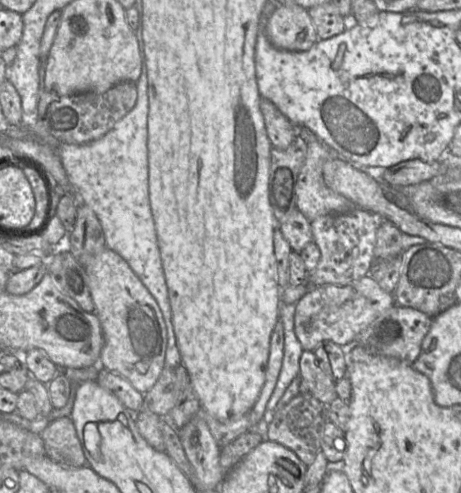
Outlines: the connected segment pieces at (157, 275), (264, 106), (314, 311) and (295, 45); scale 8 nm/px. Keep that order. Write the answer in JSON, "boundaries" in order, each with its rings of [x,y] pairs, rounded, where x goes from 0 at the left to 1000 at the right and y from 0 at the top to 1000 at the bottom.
{"boundaries":[[[[306,101],[306,150],[295,166],[297,205],[291,219],[258,243],[223,278],[187,292],[130,290],[121,310],[143,347],[169,414],[195,420],[215,444],[230,503],[258,515],[299,560],[338,609],[360,659],[364,698],[358,746],[395,740],[373,657],[373,631],[364,602],[336,450],[323,398],[321,345],[321,160],[317,124]]],[[[568,195],[564,221],[590,298],[605,304],[623,302],[640,280],[631,247],[586,203]]],[[[800,556],[755,578],[672,582],[640,621],[640,680],[664,712],[679,712],[701,692],[759,702],[779,675],[855,619],[852,594],[831,588]]],[[[646,10],[599,14],[579,43],[577,71],[594,95],[640,105],[675,99],[690,81],[668,22]]]]}

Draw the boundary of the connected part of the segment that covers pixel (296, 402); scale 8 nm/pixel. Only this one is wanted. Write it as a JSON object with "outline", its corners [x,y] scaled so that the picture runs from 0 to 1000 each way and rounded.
{"outline":[[[672,797],[646,799],[610,832],[597,836],[579,864],[577,888],[633,913],[668,947],[696,913],[698,880],[709,848],[709,822]]]}

